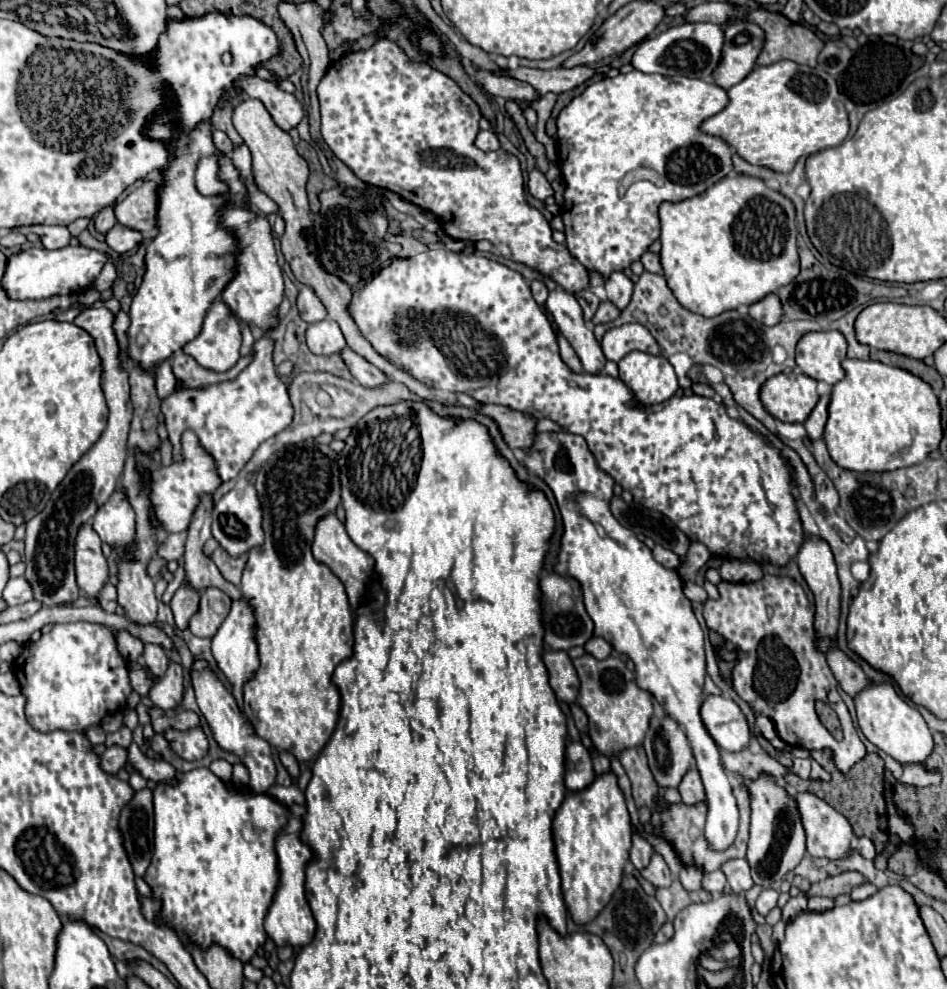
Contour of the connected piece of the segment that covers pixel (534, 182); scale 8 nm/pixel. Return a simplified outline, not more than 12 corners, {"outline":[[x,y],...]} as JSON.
{"outline":[[539,169],[529,173],[529,193],[547,199],[551,185]]}

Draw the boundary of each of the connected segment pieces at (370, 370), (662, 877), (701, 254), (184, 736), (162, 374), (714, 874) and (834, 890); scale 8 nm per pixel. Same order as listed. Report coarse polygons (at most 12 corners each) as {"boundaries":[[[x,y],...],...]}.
{"boundaries":[[[349,347],[341,351],[349,371],[363,387],[389,383],[377,367]],[[653,855],[641,875],[655,887],[671,885],[671,871],[661,855]],[[739,175],[663,203],[661,265],[703,317],[799,275],[795,205]],[[197,727],[167,731],[171,747],[187,761],[207,753],[207,737]],[[169,361],[157,367],[155,383],[161,399],[169,397],[177,387],[177,379]],[[723,871],[703,875],[701,887],[717,895],[727,887]],[[855,871],[827,877],[807,889],[807,897],[831,897],[851,893],[861,885]]]}

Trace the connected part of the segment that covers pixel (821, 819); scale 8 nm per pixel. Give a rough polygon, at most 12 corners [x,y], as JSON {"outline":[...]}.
{"outline":[[811,793],[795,799],[807,851],[849,857],[851,823]]}

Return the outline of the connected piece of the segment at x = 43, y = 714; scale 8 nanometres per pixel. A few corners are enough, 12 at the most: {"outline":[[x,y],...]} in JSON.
{"outline":[[99,623],[53,625],[15,661],[37,731],[125,707],[127,661]]}

